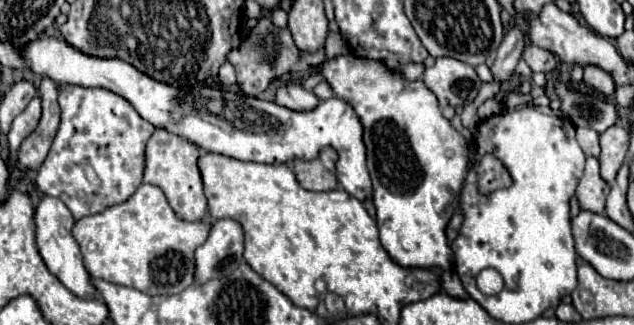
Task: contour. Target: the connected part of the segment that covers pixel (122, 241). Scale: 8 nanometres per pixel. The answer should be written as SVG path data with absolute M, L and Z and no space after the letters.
M141 185L131 199L127 199L121 205L109 207L99 215L83 217L73 227L73 237L81 247L81 255L85 261L85 267L91 277L105 279L109 283L125 285L139 289L147 295L173 295L181 293L185 287L193 285L195 275L195 249L205 243L207 235L211 231L211 225L207 221L185 221L175 215L175 211L169 207L165 193L157 185Z

